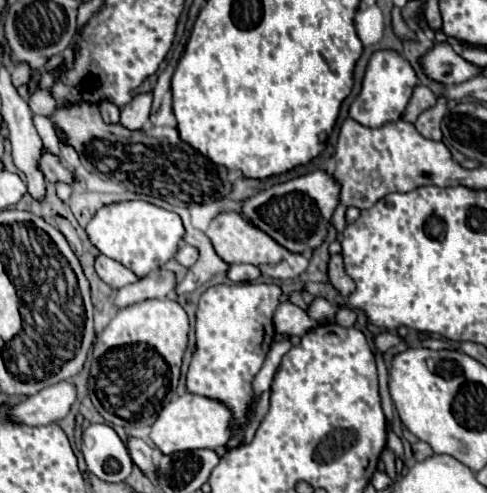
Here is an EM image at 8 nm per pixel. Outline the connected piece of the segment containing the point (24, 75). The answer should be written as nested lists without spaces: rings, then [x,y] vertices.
[[[15,65],[13,73],[11,73],[11,79],[13,79],[13,85],[19,87],[23,83],[27,83],[31,79],[31,71],[33,69],[27,69],[27,65]]]

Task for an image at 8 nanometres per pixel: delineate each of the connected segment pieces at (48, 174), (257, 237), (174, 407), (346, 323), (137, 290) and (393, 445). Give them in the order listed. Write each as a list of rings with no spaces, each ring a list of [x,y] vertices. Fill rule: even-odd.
[[[43,151],[43,157],[41,157],[41,163],[39,163],[41,171],[45,173],[45,179],[49,183],[55,183],[55,181],[65,181],[69,185],[73,185],[73,171],[65,165],[61,165],[61,159]]]
[[[225,211],[219,213],[207,227],[207,237],[211,239],[217,255],[227,261],[229,265],[233,263],[251,263],[261,269],[263,275],[269,275],[273,279],[295,279],[307,269],[307,257],[301,253],[291,253],[283,249],[277,241],[271,241],[267,233],[259,233],[251,221],[247,221],[241,213],[237,211]]]
[[[185,393],[179,399],[175,399],[163,407],[157,421],[153,423],[151,439],[165,455],[175,453],[175,451],[201,449],[201,447],[217,449],[229,441],[231,425],[233,425],[233,417],[231,417],[231,409],[227,409],[227,405],[223,405],[221,401],[211,401],[211,397]]]
[[[339,309],[339,313],[335,315],[335,321],[337,321],[341,327],[351,327],[351,325],[357,321],[357,313],[351,311],[351,309]]]
[[[159,269],[135,283],[119,289],[117,297],[115,297],[115,305],[127,307],[127,305],[133,305],[133,303],[139,303],[145,299],[155,299],[155,297],[163,299],[173,289],[175,289],[175,273],[171,273],[167,269]]]
[[[389,431],[387,434],[387,442],[386,446],[390,448],[398,458],[400,458],[405,465],[407,465],[407,461],[405,461],[404,457],[404,448],[399,437],[393,432]]]

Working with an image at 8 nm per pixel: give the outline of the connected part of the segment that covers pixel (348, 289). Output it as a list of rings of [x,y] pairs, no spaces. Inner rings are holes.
[[[331,255],[331,259],[329,259],[329,281],[343,297],[349,297],[355,291],[355,283],[351,281],[351,277],[343,269],[341,255]]]

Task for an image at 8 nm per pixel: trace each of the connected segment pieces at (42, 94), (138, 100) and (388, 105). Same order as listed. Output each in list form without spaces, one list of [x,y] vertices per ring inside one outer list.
[[[37,89],[35,93],[31,93],[29,97],[29,107],[35,115],[45,115],[51,117],[51,113],[57,111],[57,101],[51,93],[51,89]]]
[[[137,93],[123,109],[121,109],[121,123],[135,131],[135,129],[143,129],[149,121],[149,113],[151,113],[151,93]]]
[[[377,51],[369,59],[361,93],[351,103],[349,117],[365,127],[381,127],[383,123],[397,121],[401,119],[415,85],[417,85],[417,75],[401,55],[397,55],[395,51]]]

